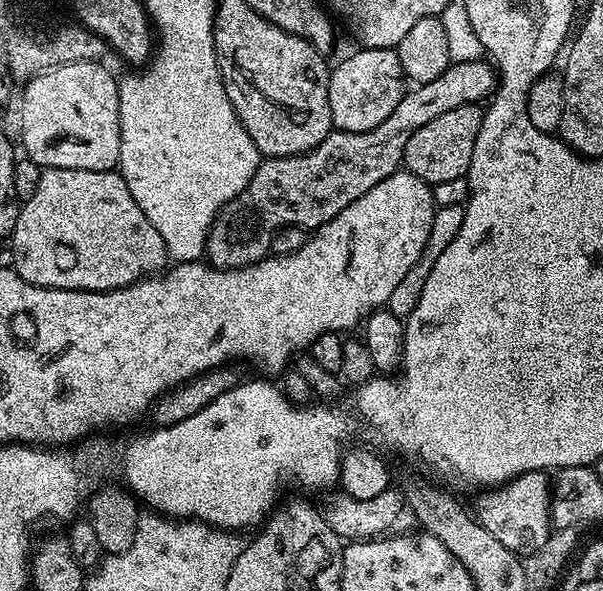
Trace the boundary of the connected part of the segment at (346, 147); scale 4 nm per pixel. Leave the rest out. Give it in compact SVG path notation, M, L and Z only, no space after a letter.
M485 59L451 63L440 78L411 87L411 92L410 89L403 91L400 102L396 102L396 110L392 110L380 126L367 132L334 130L320 146L304 154L263 159L256 174L252 174L252 182L219 212L206 239L205 259L211 268L252 266L271 255L270 239L281 228L291 224L316 230L332 222L340 210L352 206L356 198L364 198L372 186L384 182L384 178L403 167L408 138L412 138L420 126L428 126L432 118L440 118L440 114L456 110L456 106L481 105L489 101L495 87L495 69Z

